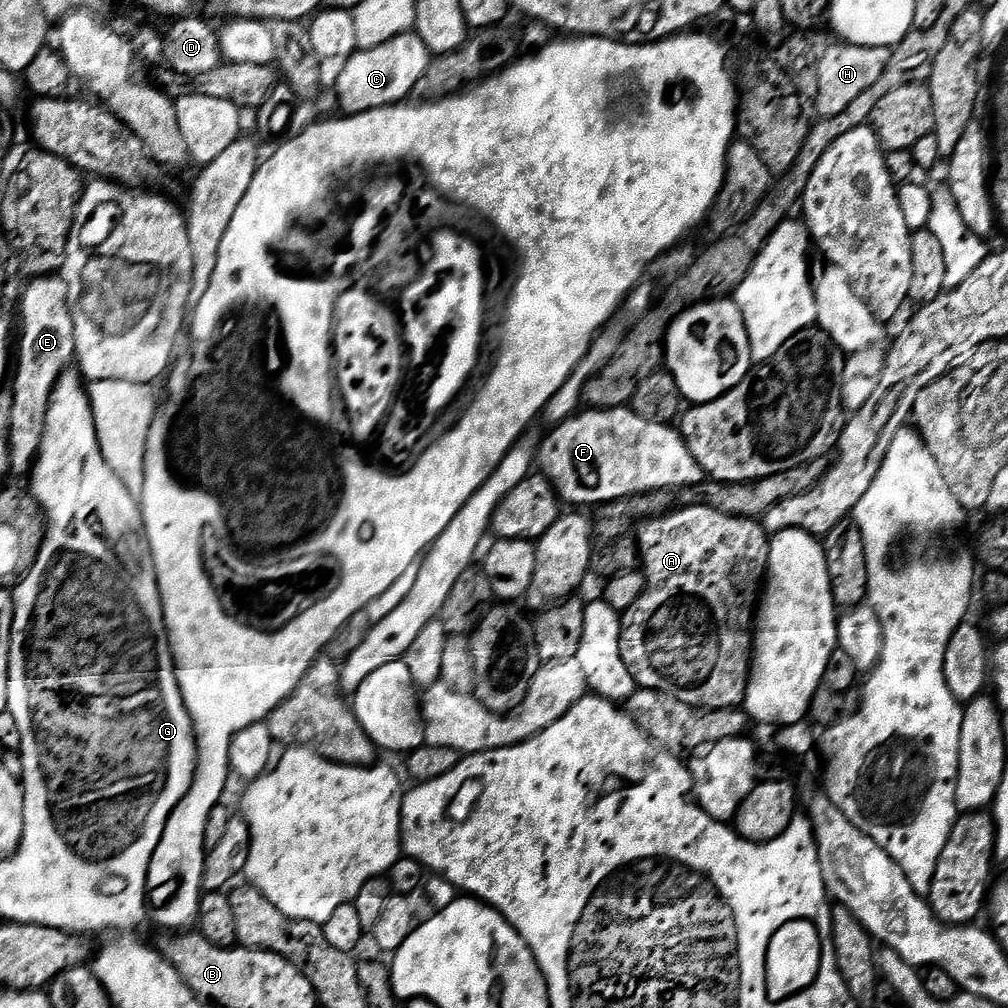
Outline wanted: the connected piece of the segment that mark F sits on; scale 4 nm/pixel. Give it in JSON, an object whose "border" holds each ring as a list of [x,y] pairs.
{"border":[[[628,406],[581,411],[557,424],[548,434],[540,448],[538,444],[538,468],[547,476],[561,501],[565,505],[572,504],[568,506],[599,506],[608,504],[611,500],[638,496],[642,492],[690,488],[703,484],[706,480],[702,466],[698,464],[694,454],[690,454],[683,436],[675,427],[642,418]]]}

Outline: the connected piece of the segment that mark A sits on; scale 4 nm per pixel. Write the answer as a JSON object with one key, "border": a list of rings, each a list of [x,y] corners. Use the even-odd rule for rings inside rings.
{"border":[[[689,504],[687,506],[677,507],[675,510],[664,513],[663,516],[654,516],[651,520],[643,521],[638,528],[638,556],[642,561],[642,571],[645,578],[644,592],[638,598],[638,602],[634,602],[634,606],[630,606],[628,611],[623,613],[623,628],[621,630],[621,654],[625,660],[626,666],[629,667],[630,674],[635,678],[640,688],[652,688],[656,692],[665,692],[674,698],[678,698],[682,702],[692,704],[696,708],[740,708],[744,703],[744,695],[748,689],[748,673],[752,670],[752,649],[754,647],[754,613],[758,608],[758,593],[762,588],[762,581],[765,579],[768,570],[768,545],[770,543],[769,533],[766,531],[763,523],[759,519],[749,518],[747,516],[731,516],[725,512],[719,512],[716,508],[710,508],[707,504]]]}

